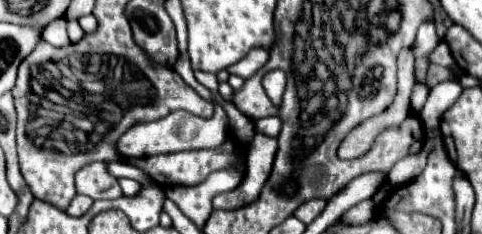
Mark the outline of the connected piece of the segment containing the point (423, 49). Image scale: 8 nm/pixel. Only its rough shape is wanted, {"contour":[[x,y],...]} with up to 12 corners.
{"contour":[[434,24],[418,28],[412,46],[420,84],[426,80],[428,54],[438,46]]}

